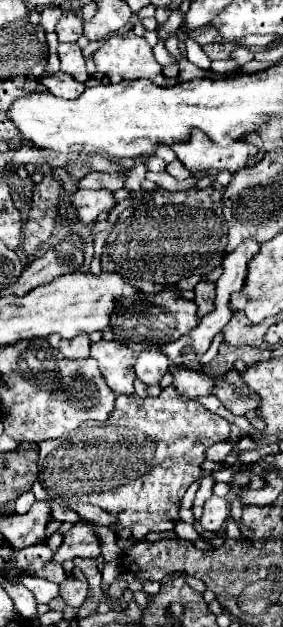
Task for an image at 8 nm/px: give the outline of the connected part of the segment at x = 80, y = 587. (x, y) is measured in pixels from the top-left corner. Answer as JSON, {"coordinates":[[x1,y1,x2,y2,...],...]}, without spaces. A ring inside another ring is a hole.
{"coordinates":[[67,578,60,584,60,596,72,607,80,607,87,596,89,585,78,579]]}

